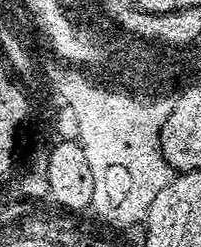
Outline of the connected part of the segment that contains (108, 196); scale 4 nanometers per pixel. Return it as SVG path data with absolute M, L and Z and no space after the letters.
M47 66L47 76L55 90L74 106L71 115L77 124L77 140L83 146L90 161L91 172L94 173L94 195L91 210L103 221L117 226L140 225L142 220L148 219L152 201L159 196L159 192L173 179L173 169L167 164L163 156L161 144L161 127L166 123L165 116L171 108L171 102L153 102L153 100L131 100L125 96L113 96L107 92L99 92L89 86L81 76L57 68Z

